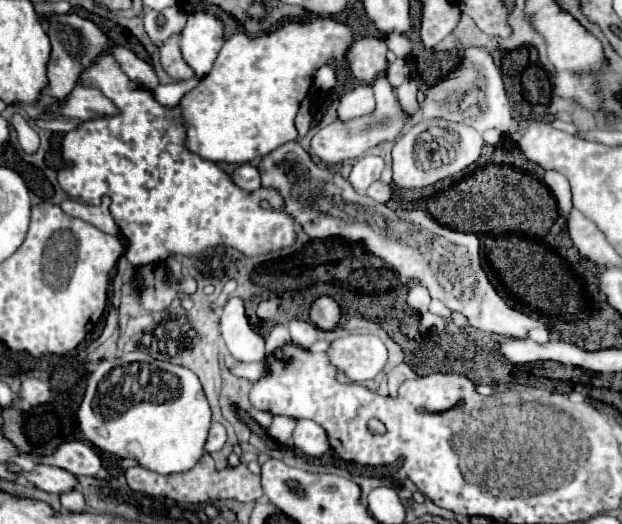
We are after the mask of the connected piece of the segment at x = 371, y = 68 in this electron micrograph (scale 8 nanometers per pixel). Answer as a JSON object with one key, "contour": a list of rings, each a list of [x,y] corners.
{"contour":[[[383,38],[355,40],[347,50],[347,62],[357,80],[375,80],[387,68],[387,44]]]}

